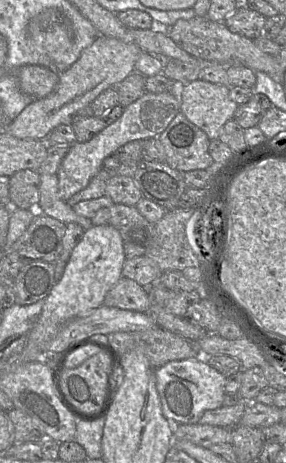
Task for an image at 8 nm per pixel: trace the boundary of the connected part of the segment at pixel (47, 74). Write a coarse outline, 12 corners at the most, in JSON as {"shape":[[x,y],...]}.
{"shape":[[39,65],[18,70],[22,92],[40,99],[53,92],[59,73]]}

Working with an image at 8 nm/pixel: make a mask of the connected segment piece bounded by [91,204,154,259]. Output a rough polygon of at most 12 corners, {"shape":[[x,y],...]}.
{"shape":[[135,206],[101,208],[93,226],[119,231],[126,259],[143,256],[154,224]]}

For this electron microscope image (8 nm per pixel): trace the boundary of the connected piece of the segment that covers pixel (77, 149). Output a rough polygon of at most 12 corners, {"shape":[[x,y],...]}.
{"shape":[[179,88],[146,92],[57,172],[66,202],[126,143],[157,138],[179,112]]}

